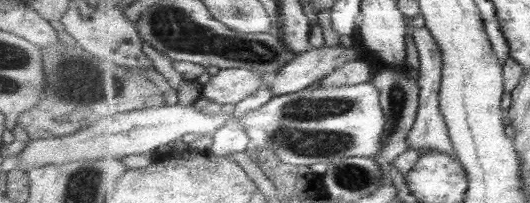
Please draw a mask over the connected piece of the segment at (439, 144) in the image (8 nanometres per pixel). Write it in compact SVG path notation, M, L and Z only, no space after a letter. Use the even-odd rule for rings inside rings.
M425 26L418 28L413 35L414 43L419 53L419 78L418 87L420 87L420 105L418 105L418 115L414 127L409 133L407 142L409 149L432 149L440 150L442 153L452 154L458 161L452 140L450 139L448 125L444 119L441 110L440 92L443 74L443 55L439 45L435 42L435 37L430 34L430 30Z

